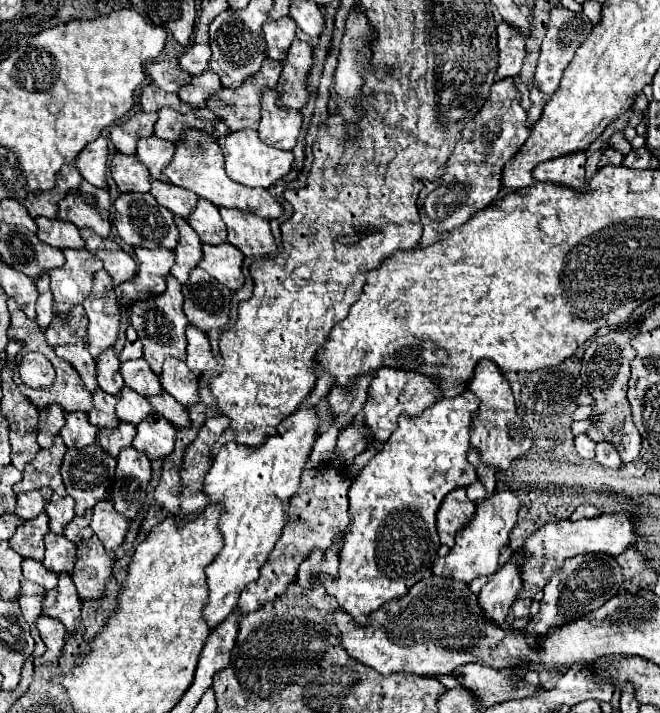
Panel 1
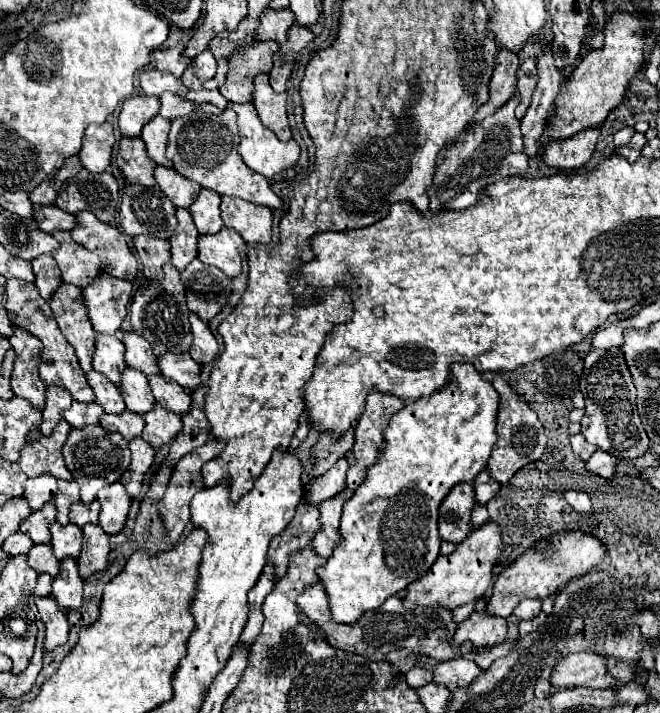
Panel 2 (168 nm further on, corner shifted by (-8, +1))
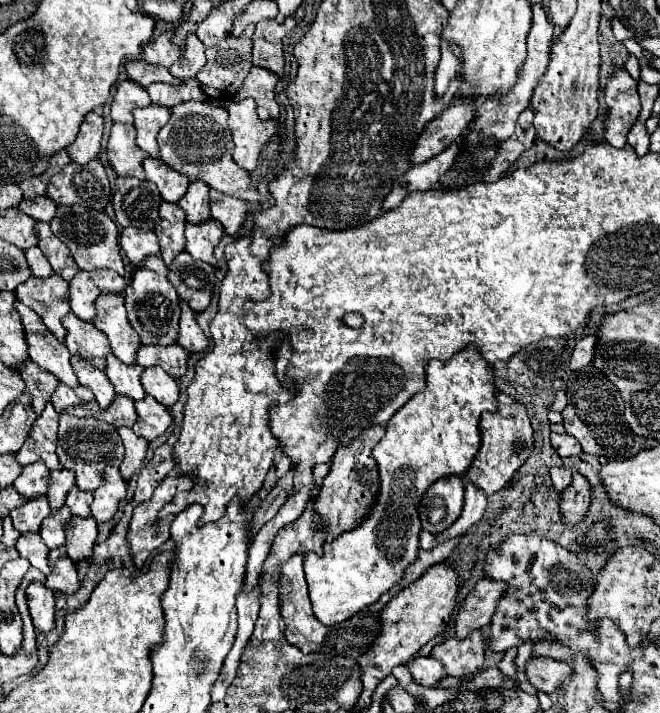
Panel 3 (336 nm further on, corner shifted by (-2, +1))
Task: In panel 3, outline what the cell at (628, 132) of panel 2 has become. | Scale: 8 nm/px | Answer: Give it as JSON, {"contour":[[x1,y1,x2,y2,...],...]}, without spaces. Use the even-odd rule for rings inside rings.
{"contour":[[618,72,606,86,608,122,606,122,606,142,614,148,626,146,626,134,640,114,640,94,638,82,628,72]]}

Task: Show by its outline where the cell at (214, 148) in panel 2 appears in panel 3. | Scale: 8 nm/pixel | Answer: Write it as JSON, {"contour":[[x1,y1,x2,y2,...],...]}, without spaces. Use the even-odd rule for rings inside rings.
{"contour":[[186,102,172,108,170,122,158,132,158,146,164,164,170,164,176,172,188,176,190,180,202,180,210,188,224,192,240,200,260,200,260,194,252,188,250,172,236,166,232,160,232,134,228,128,228,112,222,106,212,106,204,102]]}

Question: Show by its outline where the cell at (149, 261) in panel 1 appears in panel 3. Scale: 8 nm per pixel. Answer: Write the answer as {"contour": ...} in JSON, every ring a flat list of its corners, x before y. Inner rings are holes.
{"contour":[[124,228,120,234,120,246,134,266,140,266,148,256,154,256,160,250,156,234,138,228]]}

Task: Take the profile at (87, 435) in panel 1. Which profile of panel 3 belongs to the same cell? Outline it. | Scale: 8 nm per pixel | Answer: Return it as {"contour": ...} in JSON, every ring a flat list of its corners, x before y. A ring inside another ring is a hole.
{"contour":[[60,384,60,386,56,388,56,392,52,394,52,404,54,404,56,412,64,412,64,410,70,408,70,406,82,406,82,404,90,402,92,398,94,398,92,392,86,390,86,388,82,388,82,386,78,386,78,388,74,390,74,388,68,388,68,386]]}

